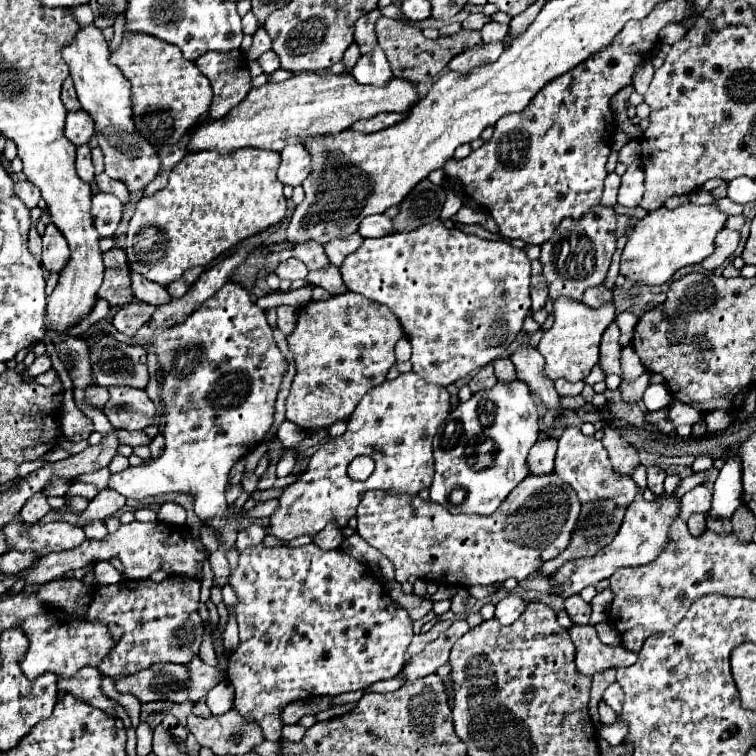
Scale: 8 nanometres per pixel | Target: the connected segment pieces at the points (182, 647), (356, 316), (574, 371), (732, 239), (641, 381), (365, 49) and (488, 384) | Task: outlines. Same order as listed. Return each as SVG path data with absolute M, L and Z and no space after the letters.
M168 576L162 582L152 580L124 580L112 586L94 590L92 604L88 606L88 622L116 622L124 628L122 640L104 658L98 670L112 678L126 678L160 662L186 664L198 656L204 622L198 614L201 582L186 576Z
M348 292L332 296L324 302L308 302L298 312L296 330L288 336L290 352L296 362L296 376L286 400L286 420L298 424L306 432L316 432L320 428L330 428L338 420L346 420L354 406L362 400L370 388L386 380L388 370L394 366L394 344L402 338L402 328L396 316L382 304L370 302L362 294Z
M558 298L554 302L554 310L556 310L554 326L544 332L544 336L538 344L538 352L546 358L546 374L552 380L558 380L558 378L566 378L570 382L584 380L588 376L588 372L598 364L600 338L602 338L604 330L616 318L614 304L606 302L606 306L602 306L602 308L588 308L582 302L574 302L570 298Z
M724 228L716 238L714 254L702 262L704 270L716 270L718 266L722 266L728 260L728 256L732 256L732 252L736 250L738 242L740 242L740 232Z
M648 372L646 374L642 374L640 378L636 378L636 380L624 380L622 384L620 384L620 398L622 398L622 402L628 402L628 404L632 404L632 402L640 402L640 398L642 398L642 394L644 394L644 390L648 388Z
M372 10L370 14L366 14L364 18L360 18L356 22L356 32L354 32L354 42L360 48L360 54L370 54L372 48L376 46L376 34L374 34L374 24L380 18L380 10Z
M488 364L488 366L484 366L484 368L468 382L468 386L470 386L472 392L480 392L480 390L492 388L496 382L498 382L498 380L496 380L496 376L494 376L494 368L492 368L492 364Z

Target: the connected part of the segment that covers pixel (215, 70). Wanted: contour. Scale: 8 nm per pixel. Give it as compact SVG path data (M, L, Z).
M240 50L208 52L196 60L196 66L214 90L210 118L226 116L252 88L248 60Z

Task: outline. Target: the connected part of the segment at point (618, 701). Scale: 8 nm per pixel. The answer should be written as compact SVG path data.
M614 682L614 684L610 684L610 686L606 688L606 692L604 692L604 702L606 702L606 704L608 704L616 714L622 712L624 694L622 694L622 688L620 688L618 682Z

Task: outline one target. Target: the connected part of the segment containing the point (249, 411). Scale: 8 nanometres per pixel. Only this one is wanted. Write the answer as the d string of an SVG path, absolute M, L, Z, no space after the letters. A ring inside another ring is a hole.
M226 282L226 286L222 286L214 298L206 300L194 314L190 314L186 322L172 328L142 326L136 332L136 338L146 340L154 348L158 366L164 370L162 400L166 402L166 426L162 434L166 438L166 448L160 458L138 466L138 472L130 466L130 472L112 474L108 488L136 500L164 492L184 492L194 496L194 512L202 522L212 516L224 516L228 508L224 500L228 474L234 462L252 452L268 434L274 422L276 394L286 372L286 360L276 346L266 314L250 300L242 286Z

